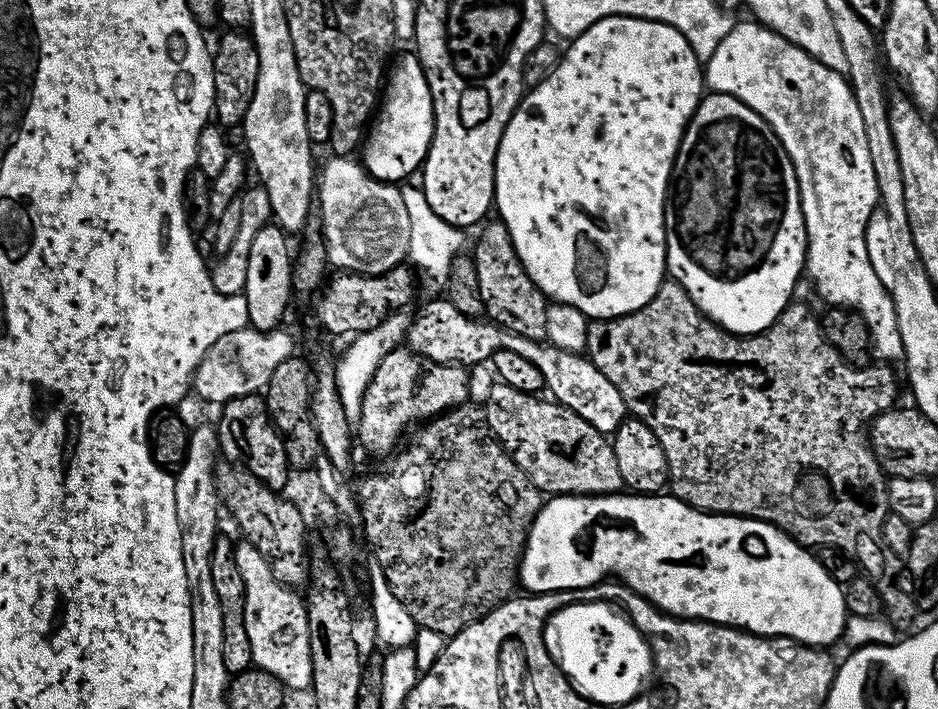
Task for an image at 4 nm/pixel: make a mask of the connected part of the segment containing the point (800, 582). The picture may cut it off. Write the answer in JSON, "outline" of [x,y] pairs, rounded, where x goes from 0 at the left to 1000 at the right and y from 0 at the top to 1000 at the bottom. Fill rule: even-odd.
{"outline":[[[654,697],[650,700],[588,700],[579,707],[576,724],[569,731],[567,743],[563,748],[563,762],[559,766],[559,783],[554,786],[552,818],[567,838],[596,838],[600,829],[627,829],[647,812],[658,812],[662,825],[668,827],[686,841],[705,863],[722,872],[737,870],[756,880],[775,880],[778,886],[787,886],[808,897],[841,897],[852,908],[867,911],[887,911],[900,891],[900,879],[906,874],[904,856],[900,848],[900,831],[897,824],[889,821],[878,803],[877,794],[870,790],[865,777],[852,767],[850,762],[818,739],[816,733],[802,733],[799,728],[770,728],[762,722],[749,722],[737,717],[731,708],[715,697]]]}

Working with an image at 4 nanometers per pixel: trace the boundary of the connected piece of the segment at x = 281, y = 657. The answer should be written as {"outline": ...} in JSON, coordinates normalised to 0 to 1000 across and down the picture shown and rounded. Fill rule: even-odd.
{"outline":[[[256,764],[251,769],[249,783],[254,810],[258,810],[260,828],[260,882],[267,898],[269,937],[276,946],[287,948],[304,972],[333,969],[333,918],[328,859],[319,834],[312,832],[288,804],[288,793],[270,767]]]}

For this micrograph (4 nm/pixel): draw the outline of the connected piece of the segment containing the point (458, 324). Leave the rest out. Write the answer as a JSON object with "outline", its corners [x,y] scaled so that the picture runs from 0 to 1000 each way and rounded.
{"outline":[[[477,420],[458,425],[443,447],[441,444],[438,447],[433,464],[433,485],[440,496],[454,504],[459,512],[489,513],[491,516],[504,516],[503,513],[512,513],[515,508],[516,512],[523,509],[525,501],[531,494],[548,494],[548,499],[557,499],[557,505],[565,505],[569,511],[569,516],[574,516],[574,522],[578,522],[580,547],[583,551],[588,551],[585,553],[587,563],[602,570],[608,578],[612,578],[612,584],[625,590],[625,595],[629,595],[629,601],[633,601],[639,609],[645,612],[656,611],[657,602],[667,591],[663,556],[659,556],[655,539],[650,539],[650,533],[646,533],[646,528],[642,528],[642,522],[638,522],[638,516],[633,516],[626,501],[617,496],[604,496],[602,492],[597,492],[595,488],[580,480],[557,477],[557,471],[548,471],[520,449],[499,447],[488,437],[487,432],[482,430]]]}

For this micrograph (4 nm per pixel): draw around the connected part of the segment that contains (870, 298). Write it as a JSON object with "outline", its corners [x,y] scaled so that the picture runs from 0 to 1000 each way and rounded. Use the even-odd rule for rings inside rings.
{"outline":[[[796,25],[790,31],[781,32],[778,48],[774,48],[774,54],[770,54],[770,59],[765,65],[765,71],[761,71],[761,76],[753,87],[753,118],[760,131],[771,133],[773,135],[786,135],[791,145],[800,150],[800,155],[804,155],[810,164],[811,171],[823,182],[826,196],[834,200],[834,206],[838,212],[838,217],[843,223],[844,233],[849,241],[849,250],[853,258],[853,295],[857,303],[857,317],[859,319],[859,330],[861,331],[861,348],[859,360],[861,360],[861,389],[870,399],[870,406],[874,410],[874,417],[887,432],[903,434],[910,440],[916,440],[922,457],[925,458],[925,472],[928,475],[929,489],[939,502],[939,509],[951,511],[947,508],[958,509],[964,499],[962,488],[962,477],[957,471],[957,460],[955,458],[955,439],[951,430],[949,415],[945,409],[945,403],[940,403],[940,398],[936,392],[936,386],[932,386],[932,375],[928,375],[928,358],[923,358],[923,319],[925,309],[934,291],[934,282],[938,276],[936,274],[936,262],[932,251],[932,234],[928,230],[928,206],[923,206],[923,178],[919,178],[919,159],[915,157],[915,144],[908,131],[907,117],[902,111],[901,103],[890,102],[881,93],[876,93],[876,87],[872,87],[872,82],[864,82],[864,76],[859,76],[859,71],[855,71],[851,65],[846,65],[846,59],[842,59],[838,54],[834,54],[834,48],[829,48],[825,41],[818,39],[817,35],[807,31],[805,27]]]}

